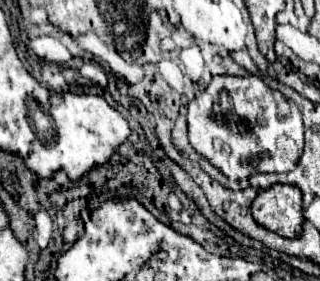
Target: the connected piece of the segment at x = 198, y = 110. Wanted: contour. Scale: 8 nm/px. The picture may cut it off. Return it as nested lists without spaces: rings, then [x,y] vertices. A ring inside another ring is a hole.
[[[214,76],[208,88],[188,104],[188,136],[190,146],[230,180],[248,178],[252,166],[254,174],[290,172],[298,164],[304,146],[304,126],[298,106],[278,90],[266,86],[260,76]],[[220,90],[228,90],[236,104],[236,114],[240,118],[236,124],[222,126],[212,120],[212,102]],[[244,122],[248,130],[240,128]]]

